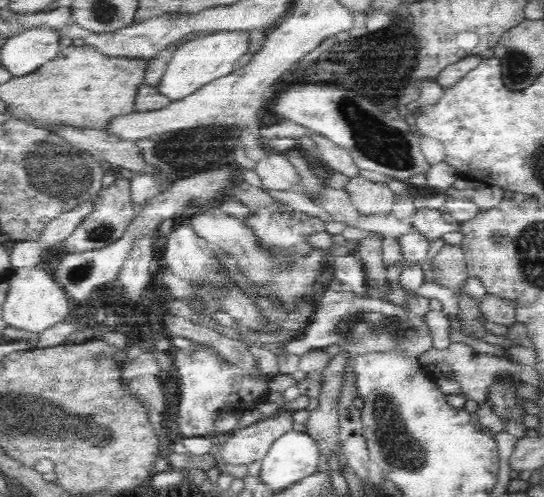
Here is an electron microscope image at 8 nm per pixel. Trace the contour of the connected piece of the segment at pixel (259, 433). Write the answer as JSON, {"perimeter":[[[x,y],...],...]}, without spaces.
{"perimeter":[[[290,413],[279,417],[263,417],[249,427],[243,427],[223,441],[217,441],[211,459],[215,465],[247,465],[254,468],[268,452],[271,444],[291,430]]]}

